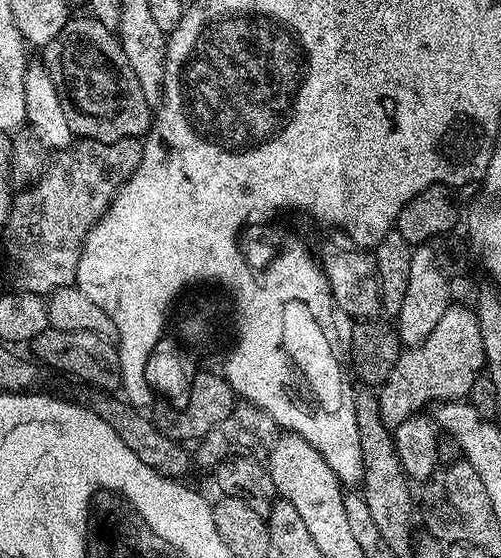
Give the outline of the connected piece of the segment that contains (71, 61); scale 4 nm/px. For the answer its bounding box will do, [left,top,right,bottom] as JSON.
[44,18,152,143]

